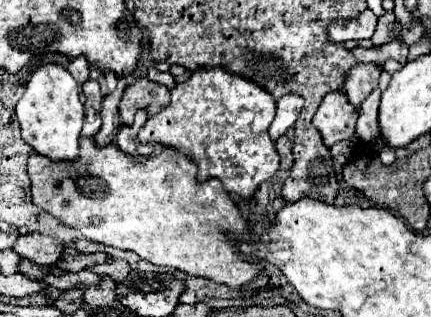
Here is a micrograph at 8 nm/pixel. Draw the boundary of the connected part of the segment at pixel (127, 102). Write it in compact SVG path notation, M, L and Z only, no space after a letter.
M146 77L136 79L132 85L128 85L124 89L122 101L118 105L120 115L122 115L122 123L130 125L136 109L140 109L140 107L144 107L148 111L148 115L154 115L160 111L160 107L168 105L168 101L170 101L170 89L150 81Z

